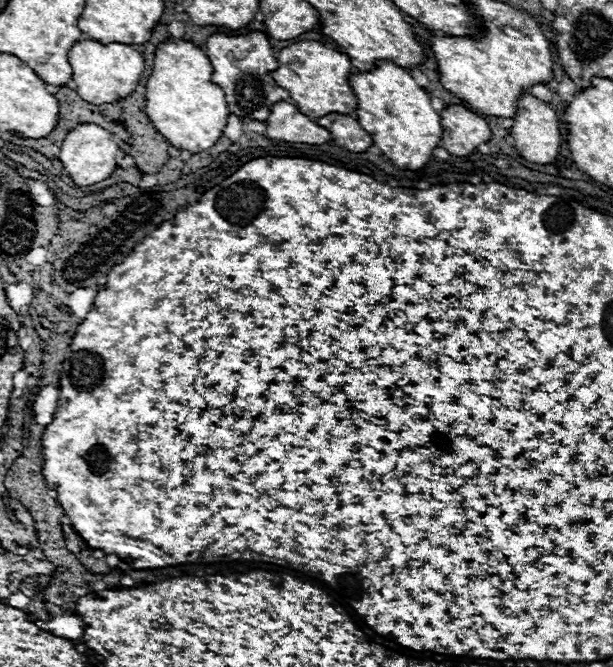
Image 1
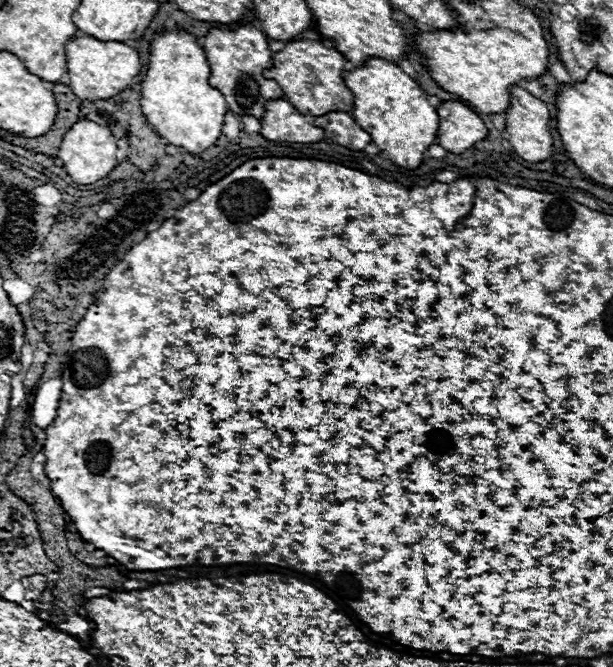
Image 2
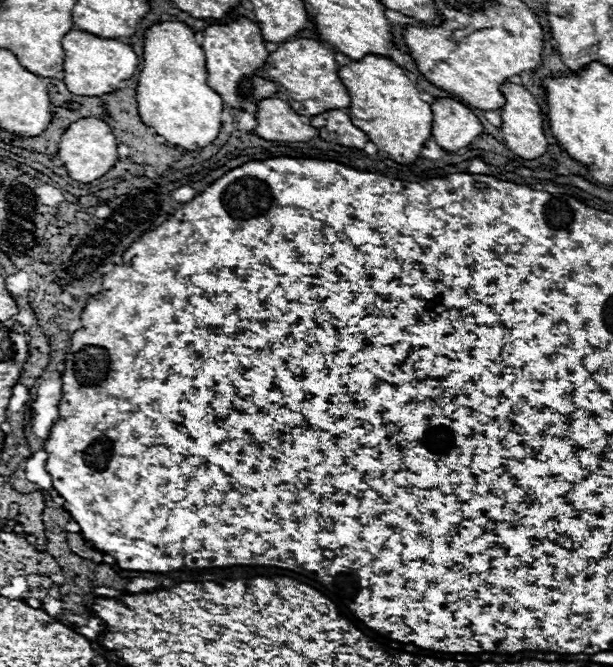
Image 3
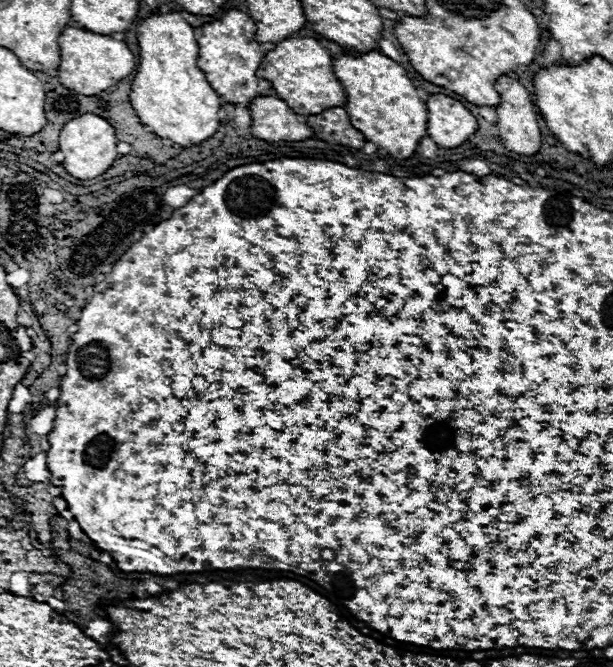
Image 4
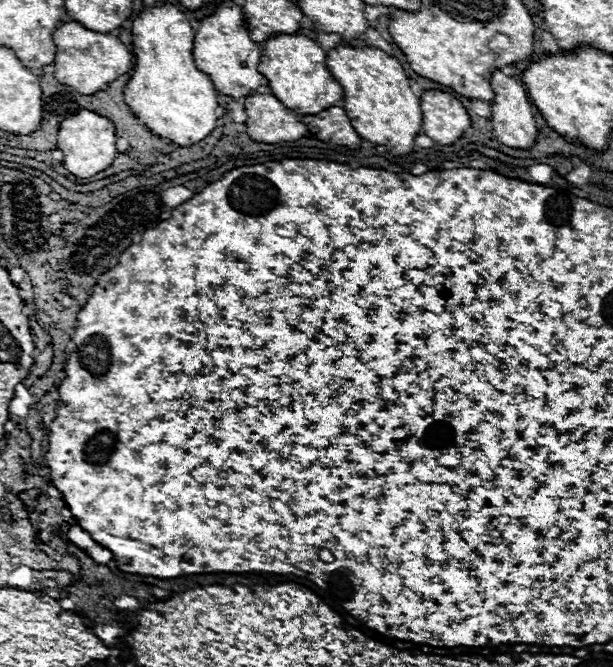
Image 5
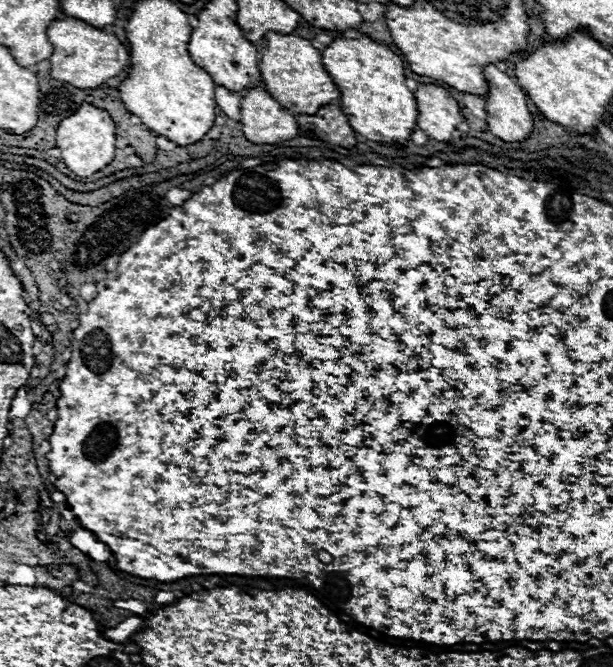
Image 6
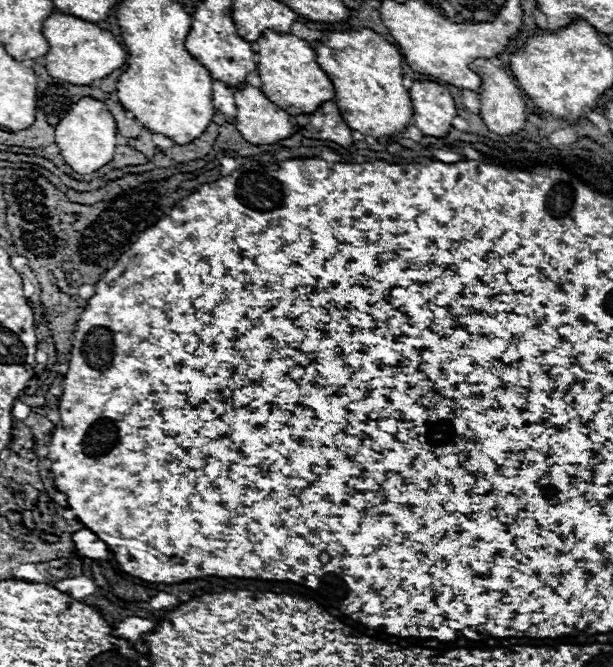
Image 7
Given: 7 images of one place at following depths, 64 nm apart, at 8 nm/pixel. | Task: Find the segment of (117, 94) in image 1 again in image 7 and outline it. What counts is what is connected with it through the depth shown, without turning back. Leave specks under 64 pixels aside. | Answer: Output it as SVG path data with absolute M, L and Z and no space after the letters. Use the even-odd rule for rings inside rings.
M52 14L44 26L42 34L46 36L50 44L50 52L46 54L46 70L50 76L60 78L64 82L76 84L76 86L90 86L94 80L106 78L114 70L122 68L126 64L128 52L122 48L122 44L106 30L98 28L96 24L84 22L74 16L66 14Z

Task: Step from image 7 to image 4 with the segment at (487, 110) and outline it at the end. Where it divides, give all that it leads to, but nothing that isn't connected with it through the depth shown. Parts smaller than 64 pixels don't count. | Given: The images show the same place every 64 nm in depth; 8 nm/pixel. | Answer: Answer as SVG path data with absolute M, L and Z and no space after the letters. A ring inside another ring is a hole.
M500 76L494 84L494 88L498 90L500 94L500 104L496 108L496 114L498 114L498 132L500 132L500 142L510 150L510 152L516 152L516 154L522 154L522 156L532 156L540 150L542 146L542 134L540 134L540 126L538 126L538 112L536 112L536 104L530 96L530 92L516 80L508 78L508 76Z

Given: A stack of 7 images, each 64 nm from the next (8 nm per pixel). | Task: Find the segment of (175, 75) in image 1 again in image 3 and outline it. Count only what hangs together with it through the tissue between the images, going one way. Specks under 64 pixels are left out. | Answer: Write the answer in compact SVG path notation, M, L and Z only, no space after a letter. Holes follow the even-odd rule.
M160 22L146 32L144 40L144 68L138 78L136 102L142 122L158 136L174 146L190 152L212 144L222 126L224 102L218 92L206 84L206 60L194 32L178 22Z

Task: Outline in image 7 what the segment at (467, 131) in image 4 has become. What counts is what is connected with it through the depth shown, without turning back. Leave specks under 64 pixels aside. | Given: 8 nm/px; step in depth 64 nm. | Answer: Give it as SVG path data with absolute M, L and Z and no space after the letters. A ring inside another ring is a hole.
M414 82L408 90L414 104L414 126L426 136L444 138L452 128L452 118L458 114L452 94L436 82Z

